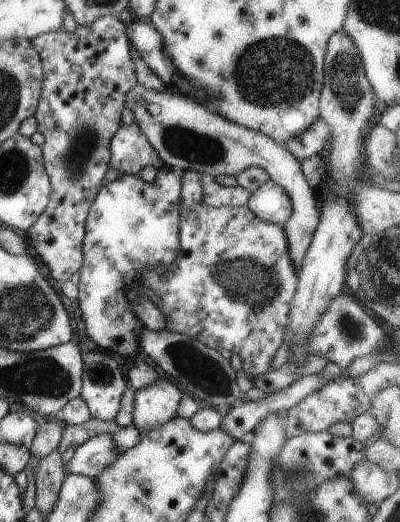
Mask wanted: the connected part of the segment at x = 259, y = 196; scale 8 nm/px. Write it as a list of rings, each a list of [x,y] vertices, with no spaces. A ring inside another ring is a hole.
[[[271,179],[254,191],[246,204],[259,219],[272,224],[284,225],[292,212],[291,198]]]

